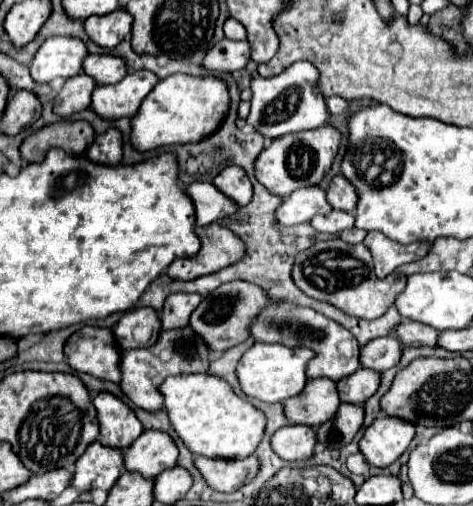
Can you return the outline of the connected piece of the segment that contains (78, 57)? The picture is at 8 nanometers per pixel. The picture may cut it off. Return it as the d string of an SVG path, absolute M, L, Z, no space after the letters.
M50 37L42 43L30 63L30 75L36 83L50 83L56 77L74 77L82 71L86 45L74 37Z

